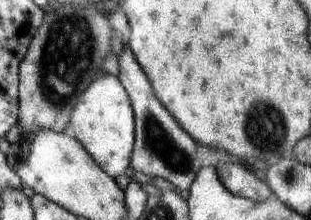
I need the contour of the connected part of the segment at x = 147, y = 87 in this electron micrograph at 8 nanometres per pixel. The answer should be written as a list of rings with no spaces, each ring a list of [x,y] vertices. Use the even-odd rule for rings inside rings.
[[[122,46],[119,55],[119,74],[117,78],[129,95],[135,115],[135,144],[131,153],[131,167],[134,171],[142,171],[152,178],[160,177],[169,181],[180,193],[188,190],[194,181],[195,174],[201,168],[196,156],[196,142],[174,121],[174,117],[162,107],[156,99],[152,85],[140,64],[136,61],[134,52]]]

